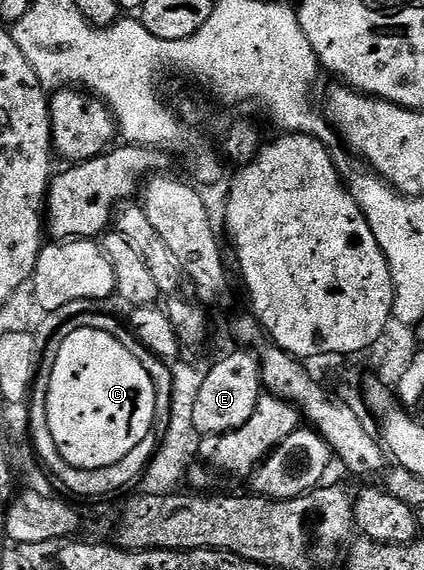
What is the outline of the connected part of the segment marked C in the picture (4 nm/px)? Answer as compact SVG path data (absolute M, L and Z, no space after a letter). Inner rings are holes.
M80 327L61 341L56 360L50 363L46 417L50 437L54 437L54 445L58 445L58 453L62 453L67 463L83 471L106 469L122 461L130 449L153 434L157 426L154 417L154 381L150 381L150 373L142 369L142 364L131 355L130 349L119 343L107 329L100 328L99 331L96 327Z

